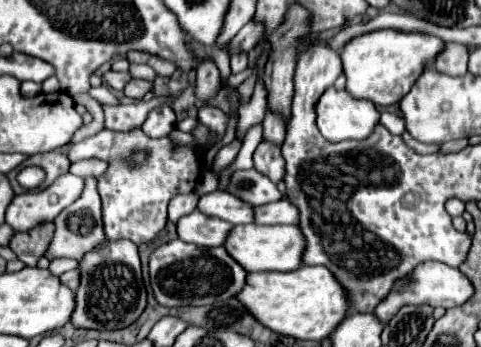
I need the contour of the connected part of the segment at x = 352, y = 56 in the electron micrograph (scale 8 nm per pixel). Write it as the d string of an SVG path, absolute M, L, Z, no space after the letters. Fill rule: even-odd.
M382 29L358 35L350 39L340 51L346 91L356 99L370 99L380 107L394 105L410 91L414 81L422 75L426 63L434 61L442 51L444 41L428 33L402 33L394 29Z

